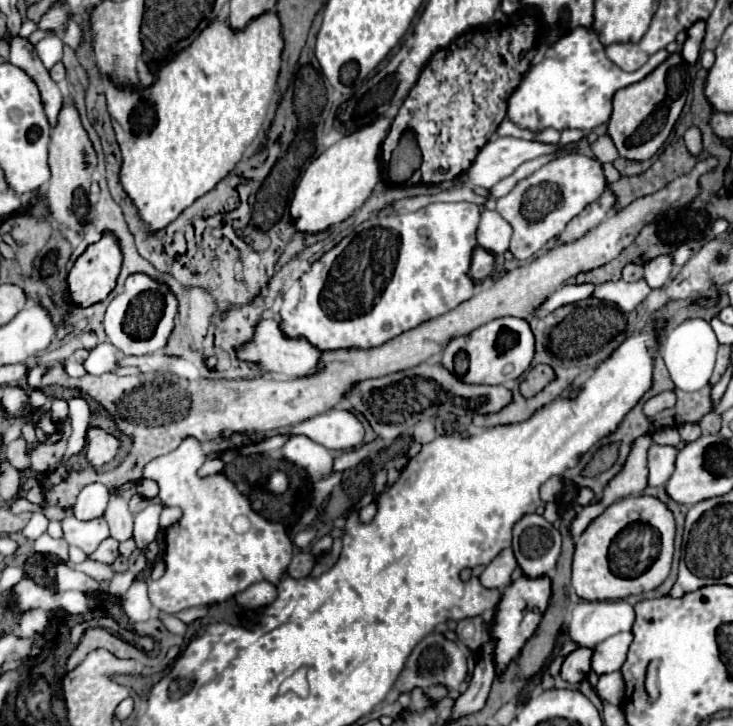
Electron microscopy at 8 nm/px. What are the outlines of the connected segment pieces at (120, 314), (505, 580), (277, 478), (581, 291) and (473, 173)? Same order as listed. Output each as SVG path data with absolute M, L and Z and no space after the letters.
M133 274L125 282L123 294L115 296L105 314L105 334L113 346L127 356L145 356L161 350L173 330L177 300L165 284L157 284L145 274Z
M507 548L503 550L497 558L491 560L491 564L485 566L485 570L481 572L479 580L485 588L505 588L509 582L511 582L511 572L517 568L517 562L515 562L515 556L513 556L513 550Z
M273 472L267 480L267 490L275 492L275 494L283 494L287 490L287 486L289 486L289 482L287 482L285 472Z
M565 284L565 286L559 286L559 290L555 290L551 296L547 296L547 302L543 302L543 306L539 306L539 312L549 314L551 310L557 310L559 306L585 300L585 298L591 296L593 288L595 286L591 286L591 284Z
M493 136L479 152L473 166L459 180L483 188L493 188L499 180L513 174L523 162L537 156L555 154L557 150L561 150L561 144L547 144L513 136Z

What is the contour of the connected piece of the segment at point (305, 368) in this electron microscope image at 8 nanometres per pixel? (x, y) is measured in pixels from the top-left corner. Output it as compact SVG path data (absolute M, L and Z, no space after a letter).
M275 310L267 312L265 318L259 322L259 326L255 328L255 338L251 344L243 346L237 356L241 360L247 362L257 362L263 370L281 376L281 378L305 378L315 374L315 370L319 370L319 358L321 358L321 350L317 346L311 346L311 342L307 342L305 338L287 338L287 334L283 334L283 330L279 330L279 314Z

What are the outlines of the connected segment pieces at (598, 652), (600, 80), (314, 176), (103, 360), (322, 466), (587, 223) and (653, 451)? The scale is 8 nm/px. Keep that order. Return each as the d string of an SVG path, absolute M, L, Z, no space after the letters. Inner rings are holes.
M623 632L623 634L615 634L615 636L599 642L599 644L593 648L591 670L593 670L597 676L609 674L609 672L615 672L615 670L621 670L631 640L633 640L631 632Z
M575 28L567 36L559 38L551 48L545 48L543 58L529 70L527 78L509 98L507 118L515 124L531 130L545 128L579 128L593 130L595 126L607 124L611 116L611 98L617 90L627 88L647 74L651 74L659 64L663 64L671 54L663 48L655 52L637 72L623 72L605 56L597 34L587 28Z
M377 118L371 126L359 128L357 132L343 136L307 166L295 188L289 210L295 230L303 234L325 232L327 228L347 220L357 208L363 206L363 202L371 196L375 184L381 180L379 148L387 130L387 118Z
M109 342L99 344L95 350L91 350L89 358L85 360L85 370L89 374L105 374L111 372L115 368L115 354L113 354L113 346Z
M293 436L285 444L281 458L303 468L313 482L327 478L331 474L331 452L325 446L319 446L317 442L311 442L307 436Z
M607 188L599 200L595 200L593 204L589 204L579 216L575 216L565 232L559 236L559 242L571 242L581 238L587 230L595 228L603 218L607 218L615 208L615 194L611 194L611 188Z
M653 444L647 452L647 468L649 468L649 486L665 486L675 468L677 450L673 446L657 446Z

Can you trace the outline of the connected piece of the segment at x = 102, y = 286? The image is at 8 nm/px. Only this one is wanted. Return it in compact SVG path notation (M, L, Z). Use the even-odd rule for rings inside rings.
M105 234L99 242L91 244L73 264L69 276L67 276L67 292L69 292L69 304L73 304L75 308L89 308L91 304L97 304L101 300L105 300L111 290L115 288L115 280L119 276L119 268L121 268L121 250L117 240L111 234Z

